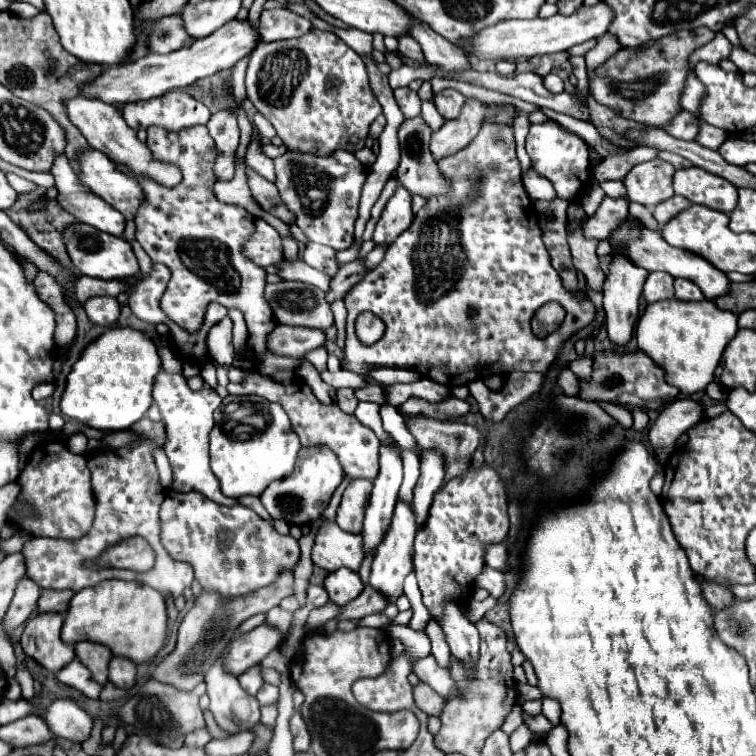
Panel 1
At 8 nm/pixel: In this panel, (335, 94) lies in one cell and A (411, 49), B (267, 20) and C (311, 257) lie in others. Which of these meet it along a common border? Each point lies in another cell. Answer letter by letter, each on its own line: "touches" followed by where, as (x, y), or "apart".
A: apart
B: touches (287, 38)
C: apart

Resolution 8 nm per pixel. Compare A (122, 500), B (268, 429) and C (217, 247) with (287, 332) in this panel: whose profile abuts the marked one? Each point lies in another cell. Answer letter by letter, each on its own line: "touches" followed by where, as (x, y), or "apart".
A: apart
B: apart
C: touches (271, 331)

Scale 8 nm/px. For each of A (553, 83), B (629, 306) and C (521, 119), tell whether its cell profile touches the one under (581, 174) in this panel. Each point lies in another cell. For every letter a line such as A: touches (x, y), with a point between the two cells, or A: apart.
A: apart
B: apart
C: touches (525, 148)

